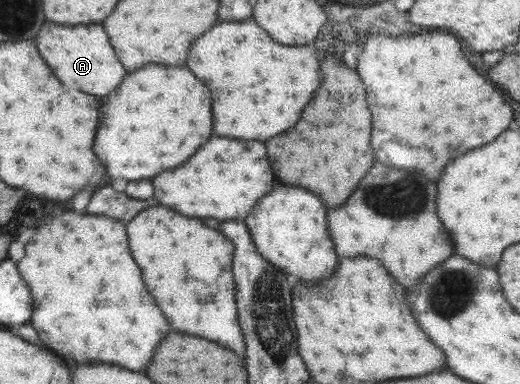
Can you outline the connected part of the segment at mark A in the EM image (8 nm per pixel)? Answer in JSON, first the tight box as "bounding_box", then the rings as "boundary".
{"bounding_box":[36,23,126,95],"boundary":[[[44,23],[36,35],[36,47],[40,57],[46,61],[50,71],[58,81],[68,85],[70,89],[78,89],[90,95],[106,95],[116,89],[126,75],[122,65],[116,61],[116,55],[108,43],[106,33],[100,25],[54,25]]]}

